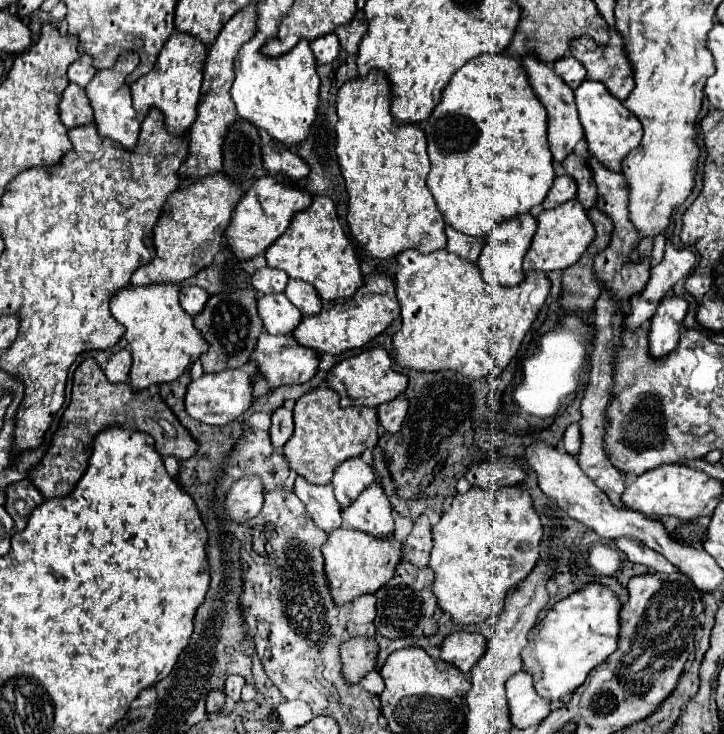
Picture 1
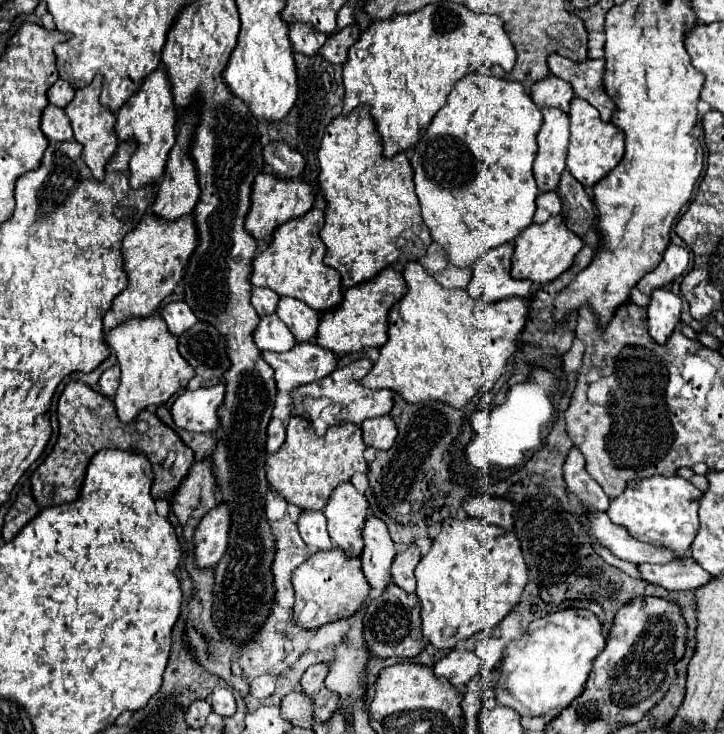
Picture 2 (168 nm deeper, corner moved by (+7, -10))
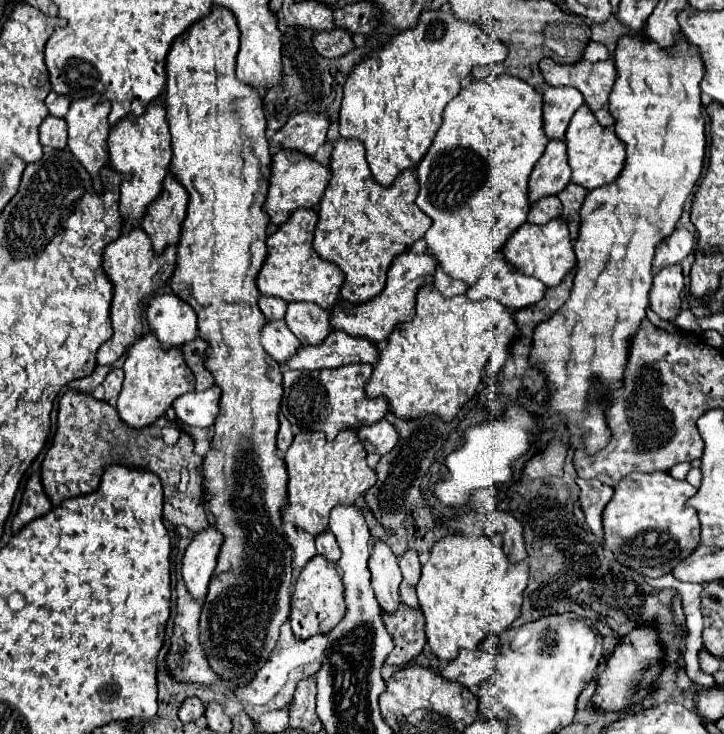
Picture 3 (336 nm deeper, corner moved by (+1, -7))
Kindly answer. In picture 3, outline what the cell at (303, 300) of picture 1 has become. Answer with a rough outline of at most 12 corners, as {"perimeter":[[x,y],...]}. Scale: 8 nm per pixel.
{"perimeter":[[288,303],[286,325],[302,345],[330,333],[330,313],[316,303]]}

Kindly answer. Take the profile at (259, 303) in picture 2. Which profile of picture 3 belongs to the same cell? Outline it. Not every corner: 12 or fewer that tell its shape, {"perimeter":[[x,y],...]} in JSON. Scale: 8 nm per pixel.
{"perimeter":[[260,295],[258,305],[268,321],[282,319],[286,301]]}

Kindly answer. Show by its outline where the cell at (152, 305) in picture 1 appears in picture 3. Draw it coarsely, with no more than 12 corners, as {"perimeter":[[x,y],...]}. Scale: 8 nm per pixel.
{"perimeter":[[154,333],[128,347],[116,401],[130,427],[194,391],[180,349]]}

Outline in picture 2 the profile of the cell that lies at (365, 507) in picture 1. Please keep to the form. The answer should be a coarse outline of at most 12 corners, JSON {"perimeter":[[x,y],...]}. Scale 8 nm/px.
{"perimeter":[[366,520],[362,572],[384,592],[396,556],[386,524]]}

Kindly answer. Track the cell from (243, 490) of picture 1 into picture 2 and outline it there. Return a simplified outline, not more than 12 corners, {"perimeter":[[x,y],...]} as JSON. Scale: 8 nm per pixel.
{"perimeter":[[212,508],[194,530],[194,566],[226,552],[230,512]]}

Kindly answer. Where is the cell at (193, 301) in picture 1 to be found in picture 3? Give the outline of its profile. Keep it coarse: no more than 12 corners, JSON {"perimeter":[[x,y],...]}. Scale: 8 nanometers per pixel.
{"perimeter":[[176,295],[150,299],[146,319],[164,349],[198,335],[194,309]]}

